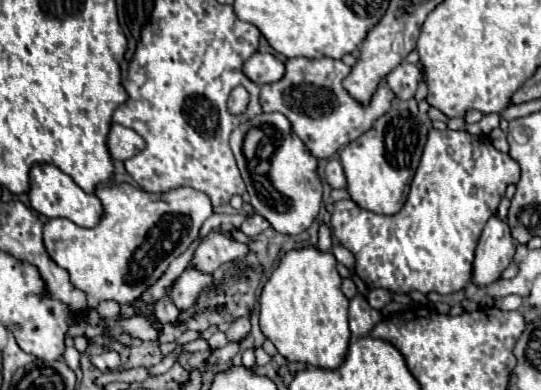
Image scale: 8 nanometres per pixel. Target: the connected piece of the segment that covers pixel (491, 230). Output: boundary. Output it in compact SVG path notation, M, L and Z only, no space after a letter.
M494 215L486 223L476 247L472 283L478 287L494 283L500 277L500 273L512 263L512 257L514 257L514 239L510 237L506 221Z

